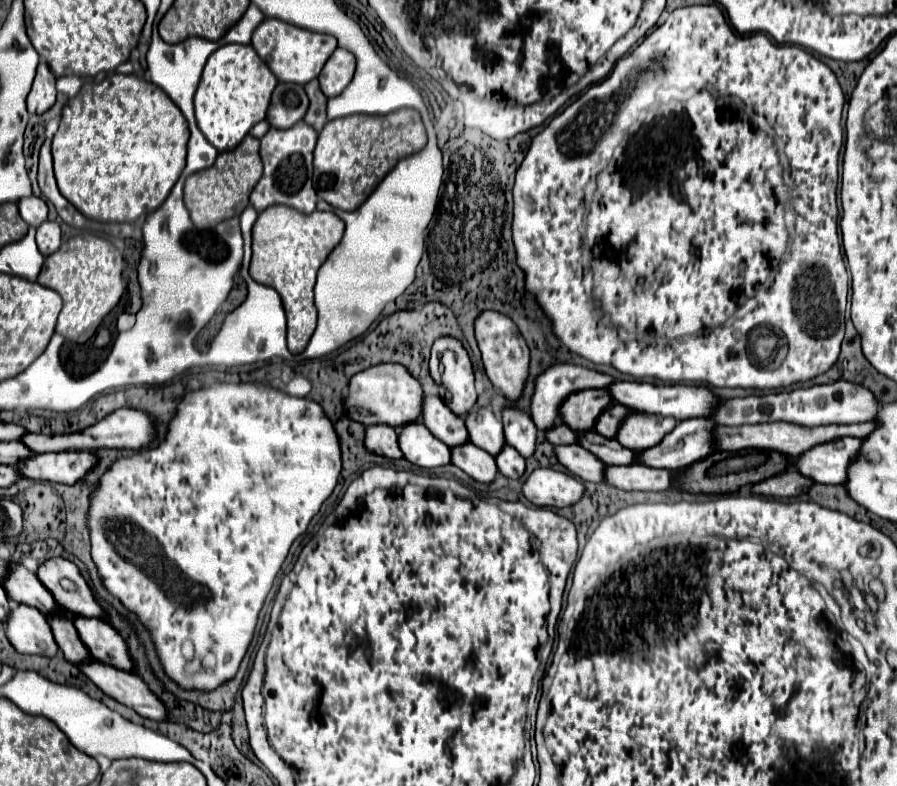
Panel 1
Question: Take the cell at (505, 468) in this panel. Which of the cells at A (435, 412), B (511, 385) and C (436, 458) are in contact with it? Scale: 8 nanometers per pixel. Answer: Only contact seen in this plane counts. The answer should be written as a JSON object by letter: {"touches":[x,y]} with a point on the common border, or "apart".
{"A":"apart","B":"apart","C":"apart"}

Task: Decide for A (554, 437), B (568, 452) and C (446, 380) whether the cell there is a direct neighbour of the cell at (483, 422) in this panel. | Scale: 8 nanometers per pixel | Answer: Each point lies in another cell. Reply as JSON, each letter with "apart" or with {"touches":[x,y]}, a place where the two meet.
{"A":"apart","B":"apart","C":{"touches":[471,410]}}

